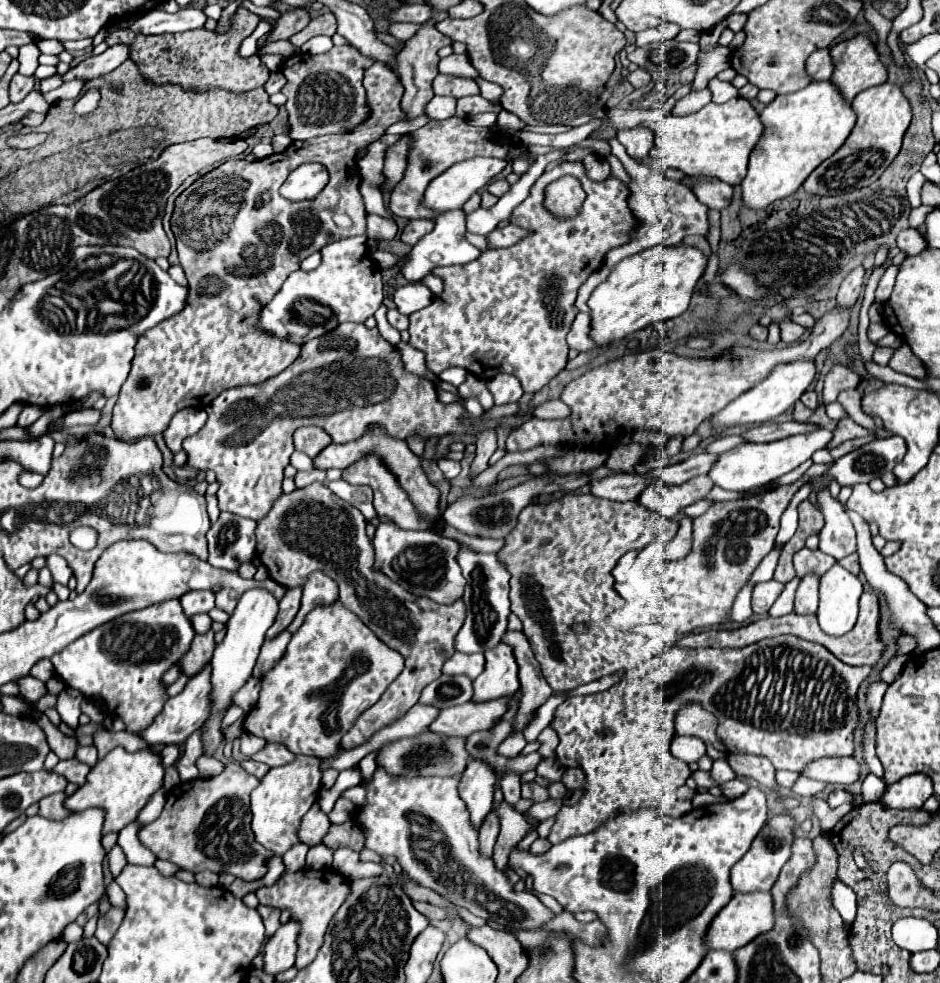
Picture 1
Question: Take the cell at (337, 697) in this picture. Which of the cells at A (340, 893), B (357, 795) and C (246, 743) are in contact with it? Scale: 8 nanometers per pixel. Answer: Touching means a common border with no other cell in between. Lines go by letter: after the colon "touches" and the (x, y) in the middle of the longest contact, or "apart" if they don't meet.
A: apart
B: apart
C: touches (257, 736)

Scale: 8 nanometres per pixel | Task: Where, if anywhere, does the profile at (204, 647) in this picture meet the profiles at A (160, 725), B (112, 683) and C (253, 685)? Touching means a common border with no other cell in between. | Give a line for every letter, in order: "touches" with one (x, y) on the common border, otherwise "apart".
A: touches (199, 672)
B: touches (189, 649)
C: apart

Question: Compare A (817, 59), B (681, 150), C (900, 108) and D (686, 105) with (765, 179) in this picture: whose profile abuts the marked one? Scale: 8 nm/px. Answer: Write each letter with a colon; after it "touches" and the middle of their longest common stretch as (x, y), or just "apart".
A: touches (820, 81)
B: touches (754, 147)
C: touches (836, 149)
D: apart

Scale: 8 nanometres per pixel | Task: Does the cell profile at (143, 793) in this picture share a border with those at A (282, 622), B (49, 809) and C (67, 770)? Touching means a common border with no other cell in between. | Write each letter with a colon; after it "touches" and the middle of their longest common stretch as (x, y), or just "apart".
A: apart
B: touches (64, 806)
C: touches (87, 776)

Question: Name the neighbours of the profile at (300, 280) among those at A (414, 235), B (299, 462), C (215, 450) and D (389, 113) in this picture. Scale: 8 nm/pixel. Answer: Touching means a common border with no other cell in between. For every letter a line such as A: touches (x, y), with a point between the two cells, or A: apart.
A: apart
B: apart
C: touches (333, 329)
D: touches (266, 304)

